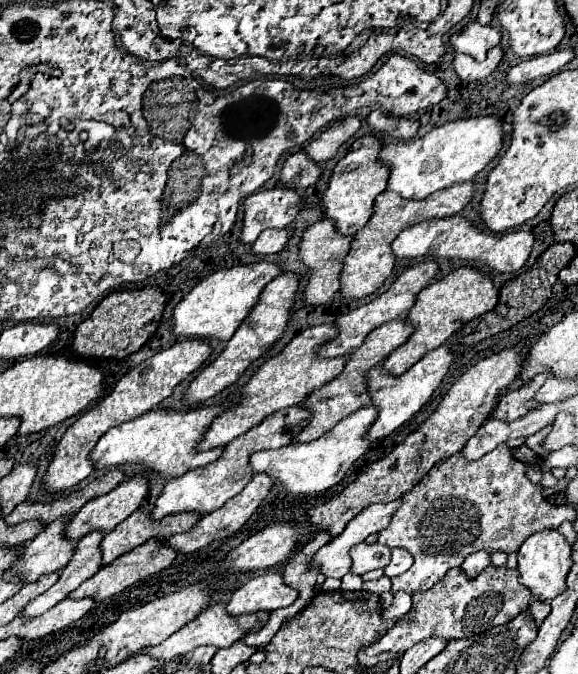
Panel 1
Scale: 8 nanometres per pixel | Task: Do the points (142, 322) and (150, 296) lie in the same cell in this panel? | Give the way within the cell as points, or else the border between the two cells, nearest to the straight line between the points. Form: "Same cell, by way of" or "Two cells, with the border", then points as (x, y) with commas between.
Same cell, by way of (136, 320)

